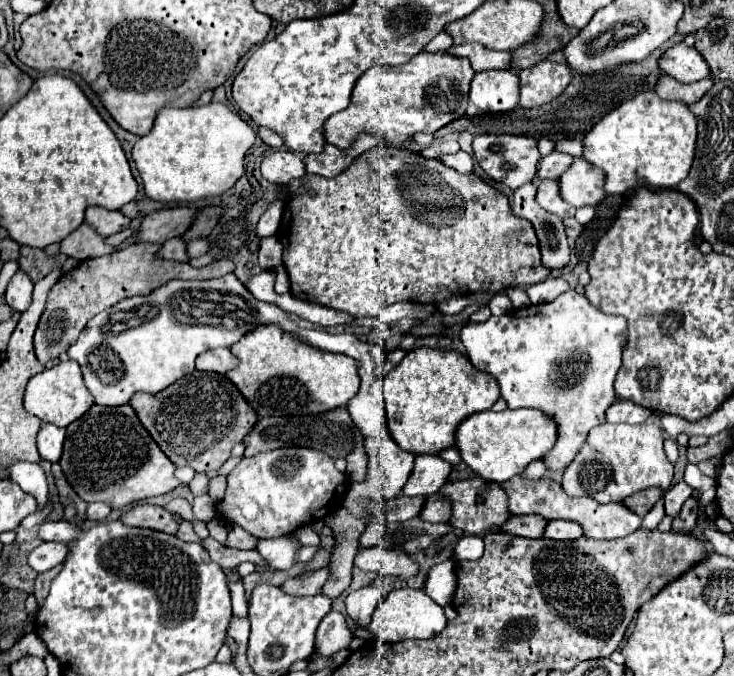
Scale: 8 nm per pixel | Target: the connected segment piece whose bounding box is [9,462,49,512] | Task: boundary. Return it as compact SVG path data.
M19 462L19 464L13 464L9 468L9 472L11 472L11 480L15 484L19 484L23 492L31 494L37 500L37 512L43 510L43 506L49 498L49 490L47 490L45 472L41 470L41 466L29 464L29 462Z

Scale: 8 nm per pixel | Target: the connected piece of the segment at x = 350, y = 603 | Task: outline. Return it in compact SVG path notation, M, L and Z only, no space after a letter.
M363 586L355 592L351 592L345 600L347 604L347 614L361 626L365 628L371 622L371 616L381 600L381 592L375 586Z

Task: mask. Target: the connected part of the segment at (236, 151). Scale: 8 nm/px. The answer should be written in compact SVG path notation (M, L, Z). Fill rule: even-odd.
M209 102L199 108L161 108L155 116L153 130L133 146L133 160L141 174L145 194L159 202L193 202L199 198L221 196L243 176L243 158L255 144L255 136L255 128L221 102Z

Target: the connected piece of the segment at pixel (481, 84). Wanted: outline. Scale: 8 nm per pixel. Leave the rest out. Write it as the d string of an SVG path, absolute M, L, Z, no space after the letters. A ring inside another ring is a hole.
M511 70L477 72L469 96L481 112L513 110L519 104L519 76Z

